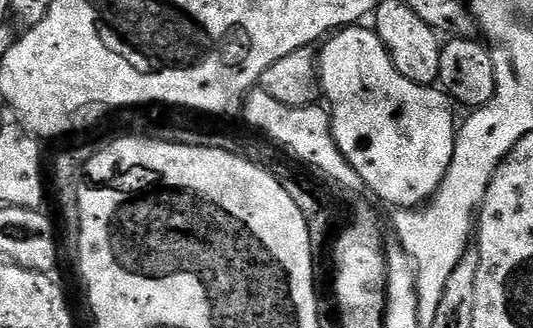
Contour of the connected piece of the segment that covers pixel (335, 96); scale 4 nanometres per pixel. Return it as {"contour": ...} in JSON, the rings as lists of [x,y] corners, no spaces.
{"contour":[[[373,27],[343,28],[321,48],[320,92],[324,100],[326,96],[336,146],[340,146],[344,158],[360,174],[363,185],[391,204],[391,209],[425,204],[440,186],[454,157],[456,120],[454,124],[450,97],[441,87],[408,82],[392,66],[392,58]]]}

